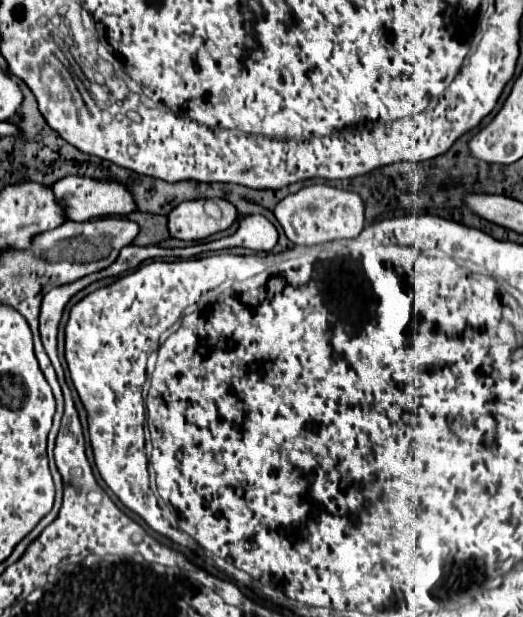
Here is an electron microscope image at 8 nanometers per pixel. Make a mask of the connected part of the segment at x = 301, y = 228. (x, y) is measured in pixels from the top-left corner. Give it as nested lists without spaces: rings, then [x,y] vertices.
[[[324,183],[302,187],[298,193],[284,197],[276,207],[274,215],[282,225],[286,237],[294,245],[316,245],[334,239],[352,239],[364,229],[364,203],[362,199],[346,189],[336,189]]]

